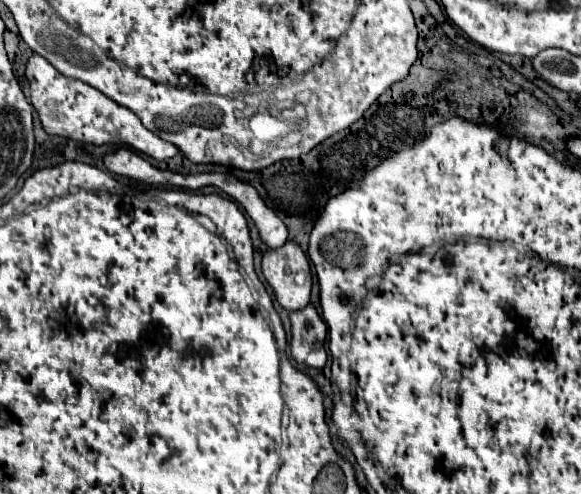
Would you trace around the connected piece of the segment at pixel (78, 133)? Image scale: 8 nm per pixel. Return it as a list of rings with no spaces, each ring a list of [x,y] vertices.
[[[37,53],[29,57],[25,65],[25,77],[31,87],[31,105],[35,107],[47,135],[83,141],[87,145],[127,145],[139,153],[153,157],[155,161],[173,159],[179,153],[173,143],[167,143],[149,129],[145,129],[133,111],[117,105],[99,89],[79,79],[69,79],[61,75],[49,61],[45,61]]]

